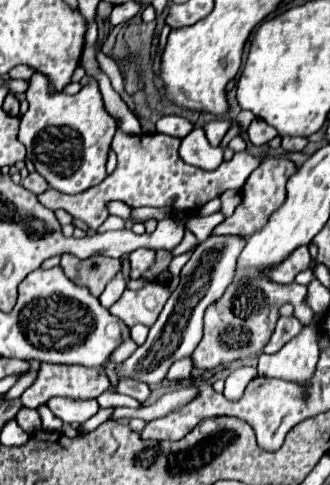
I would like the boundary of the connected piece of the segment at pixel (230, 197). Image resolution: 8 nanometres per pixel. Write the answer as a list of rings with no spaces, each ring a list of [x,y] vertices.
[[[227,190],[221,196],[221,209],[220,211],[225,217],[229,217],[235,211],[235,208],[241,202],[241,193],[235,190]]]

